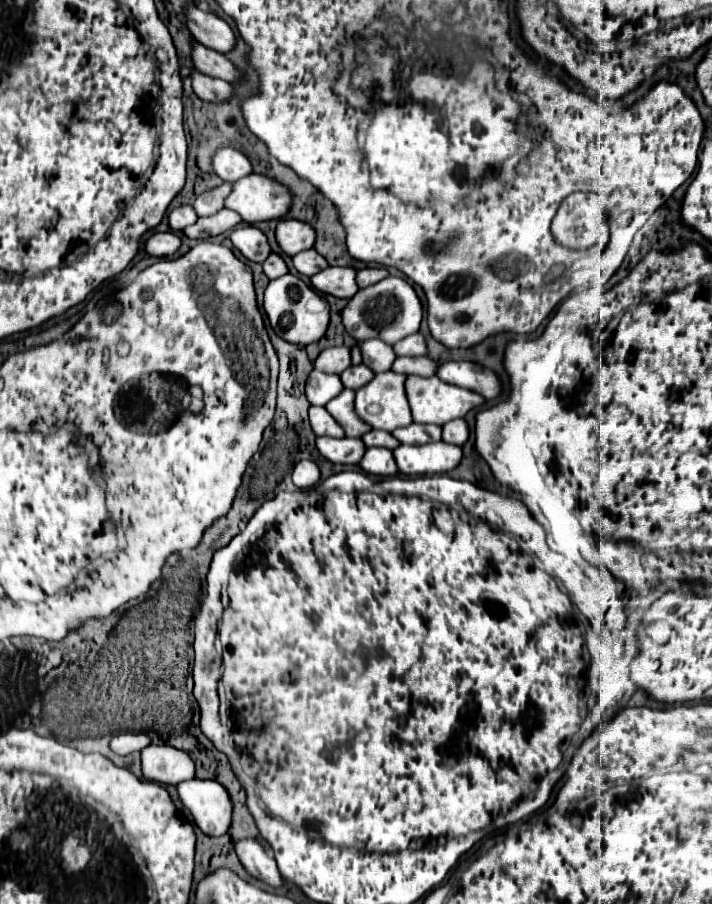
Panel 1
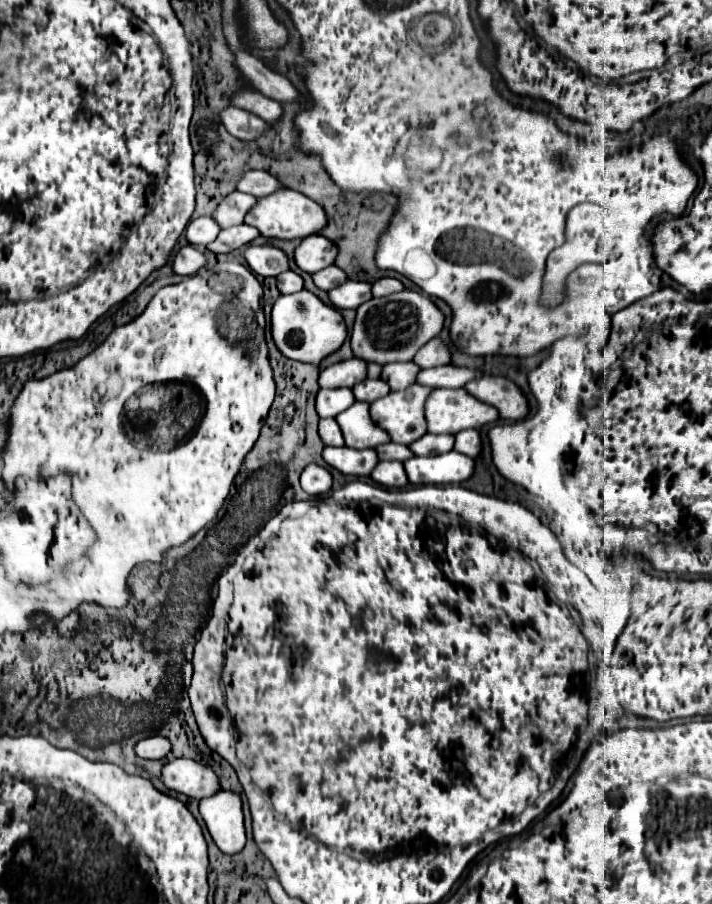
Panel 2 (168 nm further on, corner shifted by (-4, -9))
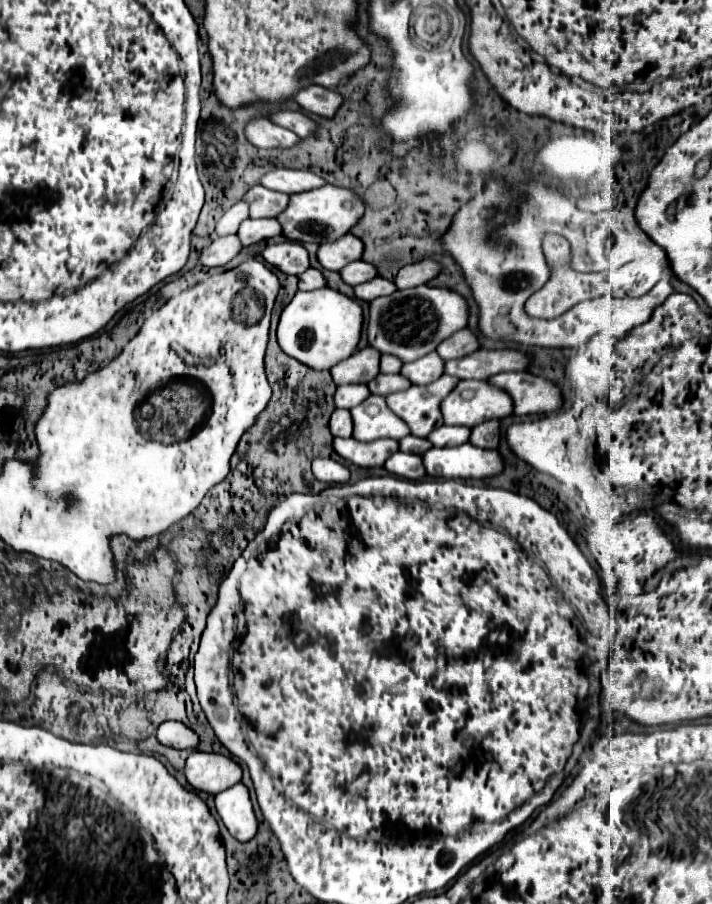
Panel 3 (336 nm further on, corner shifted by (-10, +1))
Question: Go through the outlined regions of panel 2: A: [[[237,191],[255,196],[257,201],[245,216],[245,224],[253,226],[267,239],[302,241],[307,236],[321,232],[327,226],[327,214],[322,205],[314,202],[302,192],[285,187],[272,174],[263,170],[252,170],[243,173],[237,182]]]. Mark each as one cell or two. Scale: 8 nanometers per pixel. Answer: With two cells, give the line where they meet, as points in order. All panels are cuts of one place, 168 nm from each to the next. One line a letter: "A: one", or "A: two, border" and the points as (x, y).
A: two, border (284, 187), (270, 192), (256, 198)

